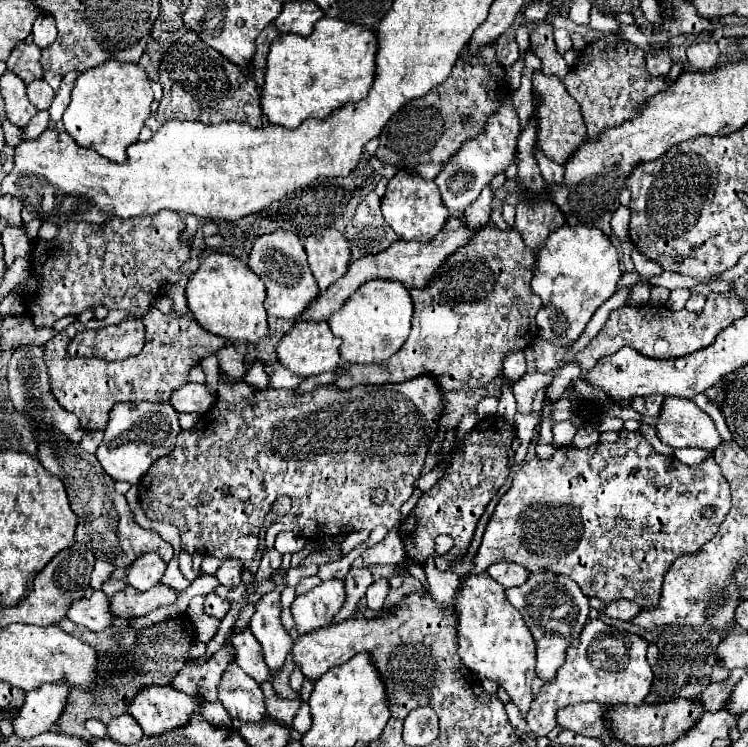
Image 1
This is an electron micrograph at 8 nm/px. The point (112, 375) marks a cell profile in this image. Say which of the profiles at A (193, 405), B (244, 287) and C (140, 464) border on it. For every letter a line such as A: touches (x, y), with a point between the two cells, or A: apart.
A: touches (177, 389)
B: touches (205, 329)
C: touches (130, 401)

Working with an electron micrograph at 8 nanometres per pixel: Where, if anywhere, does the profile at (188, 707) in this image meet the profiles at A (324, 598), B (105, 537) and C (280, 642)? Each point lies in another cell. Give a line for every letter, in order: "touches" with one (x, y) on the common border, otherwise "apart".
A: apart
B: apart
C: apart

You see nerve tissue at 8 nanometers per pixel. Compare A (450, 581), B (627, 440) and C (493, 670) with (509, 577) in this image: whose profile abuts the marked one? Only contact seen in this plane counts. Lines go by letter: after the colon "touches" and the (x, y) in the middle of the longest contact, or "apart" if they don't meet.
A: apart
B: touches (510, 561)
C: touches (494, 580)

